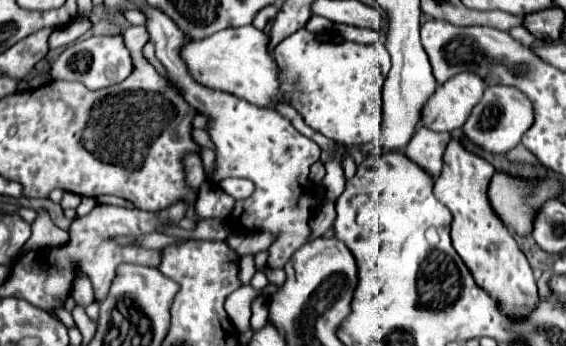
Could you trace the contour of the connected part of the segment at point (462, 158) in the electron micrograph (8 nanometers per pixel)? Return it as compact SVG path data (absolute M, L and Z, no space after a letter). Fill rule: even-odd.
M450 141L444 153L444 169L442 175L434 183L434 195L440 203L444 203L454 215L452 221L452 245L460 259L470 269L474 281L498 301L500 309L514 321L528 317L538 303L538 287L532 275L532 269L518 249L516 239L512 237L506 223L492 211L488 201L486 187L490 185L490 177L494 175L494 167L468 153L458 141Z

